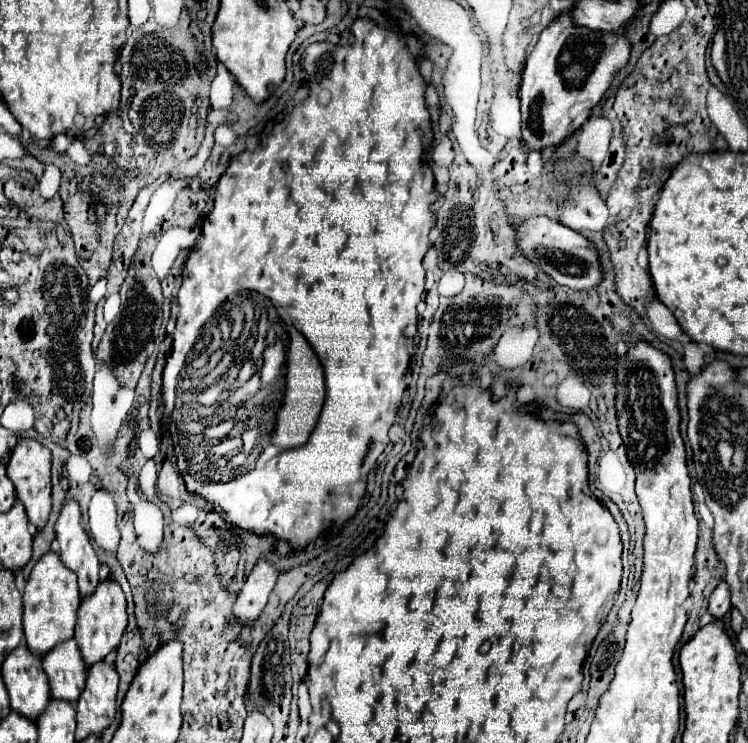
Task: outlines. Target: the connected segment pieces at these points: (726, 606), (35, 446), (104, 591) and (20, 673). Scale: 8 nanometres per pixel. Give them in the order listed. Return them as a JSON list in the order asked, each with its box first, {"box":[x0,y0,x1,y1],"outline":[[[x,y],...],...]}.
[{"box":[707,581,731,619],"outline":[[[721,581],[717,585],[717,589],[713,591],[711,599],[709,599],[709,607],[707,611],[713,615],[713,619],[723,619],[731,609],[731,601],[729,601],[729,585],[725,585],[725,581]]]},{"box":[7,439,51,529],"outline":[[[21,439],[11,451],[7,475],[15,485],[17,499],[23,503],[29,521],[37,529],[43,529],[51,513],[51,451],[35,439]]]},{"box":[75,581,127,667],"outline":[[[101,581],[97,585],[97,593],[93,597],[85,597],[77,611],[77,627],[75,627],[75,641],[81,651],[81,657],[87,667],[103,661],[111,651],[119,647],[123,631],[127,627],[127,611],[125,611],[125,595],[121,587],[113,581]]]},{"box":[1,645,51,721],"outline":[[[19,645],[5,659],[1,675],[11,699],[11,709],[29,721],[37,721],[51,699],[41,657],[29,653],[25,645]]]}]

